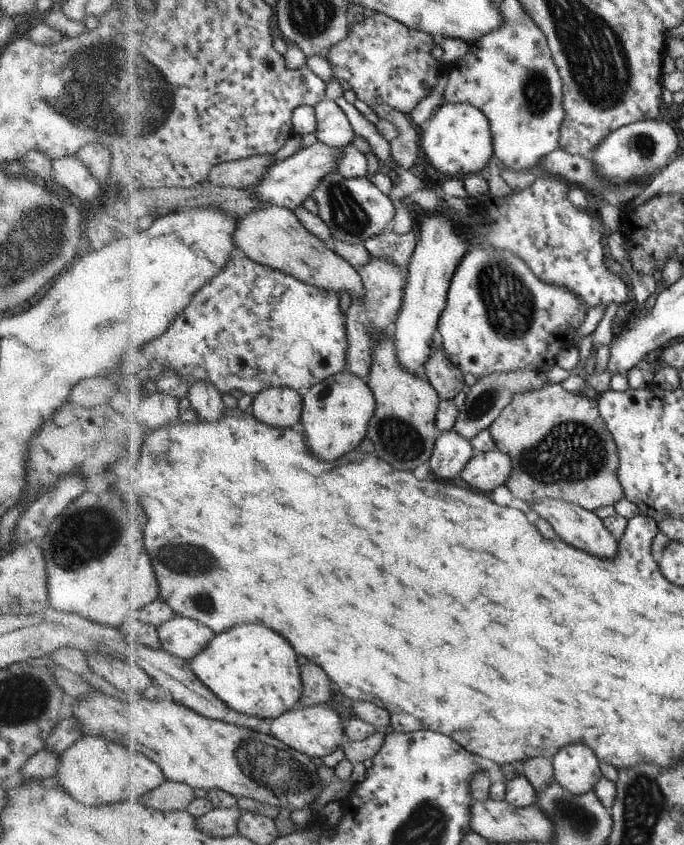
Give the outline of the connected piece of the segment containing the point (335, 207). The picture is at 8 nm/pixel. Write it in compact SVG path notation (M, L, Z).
M340 171L321 180L322 189L317 189L313 198L319 203L319 214L328 223L338 240L350 244L366 244L392 224L394 204L375 185L370 176L346 178Z

